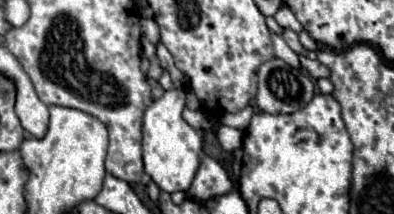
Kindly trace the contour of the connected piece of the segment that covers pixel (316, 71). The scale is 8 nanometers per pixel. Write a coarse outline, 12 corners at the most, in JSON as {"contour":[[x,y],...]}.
{"contour":[[306,55],[300,65],[314,77],[328,77],[328,69]]}

